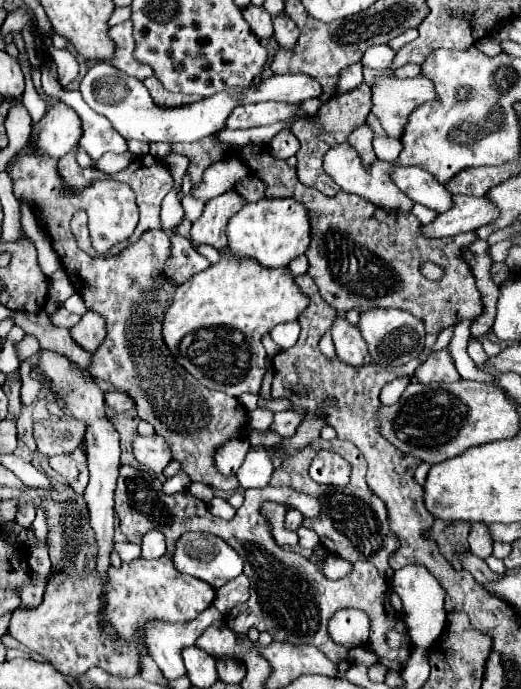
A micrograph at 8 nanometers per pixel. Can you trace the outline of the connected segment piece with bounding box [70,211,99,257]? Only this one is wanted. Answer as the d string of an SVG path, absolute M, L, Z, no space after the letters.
M77 211L70 222L71 233L73 234L80 249L91 257L99 257L99 253L90 247L88 230L88 217L85 211Z

